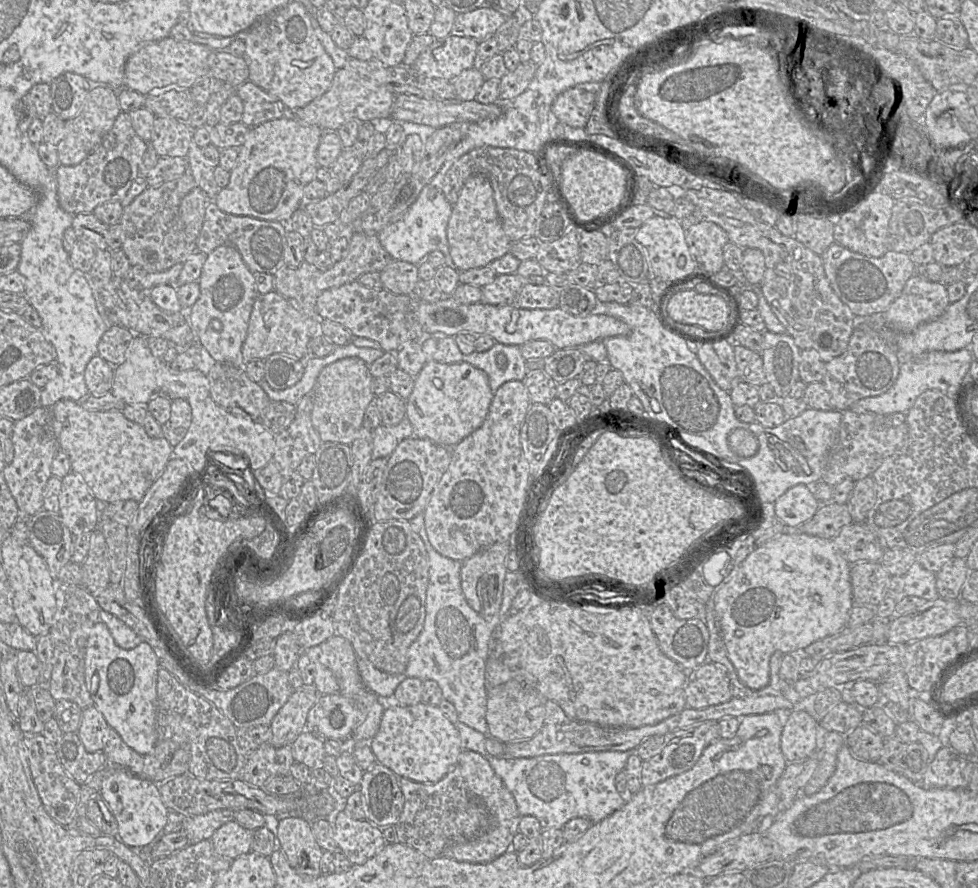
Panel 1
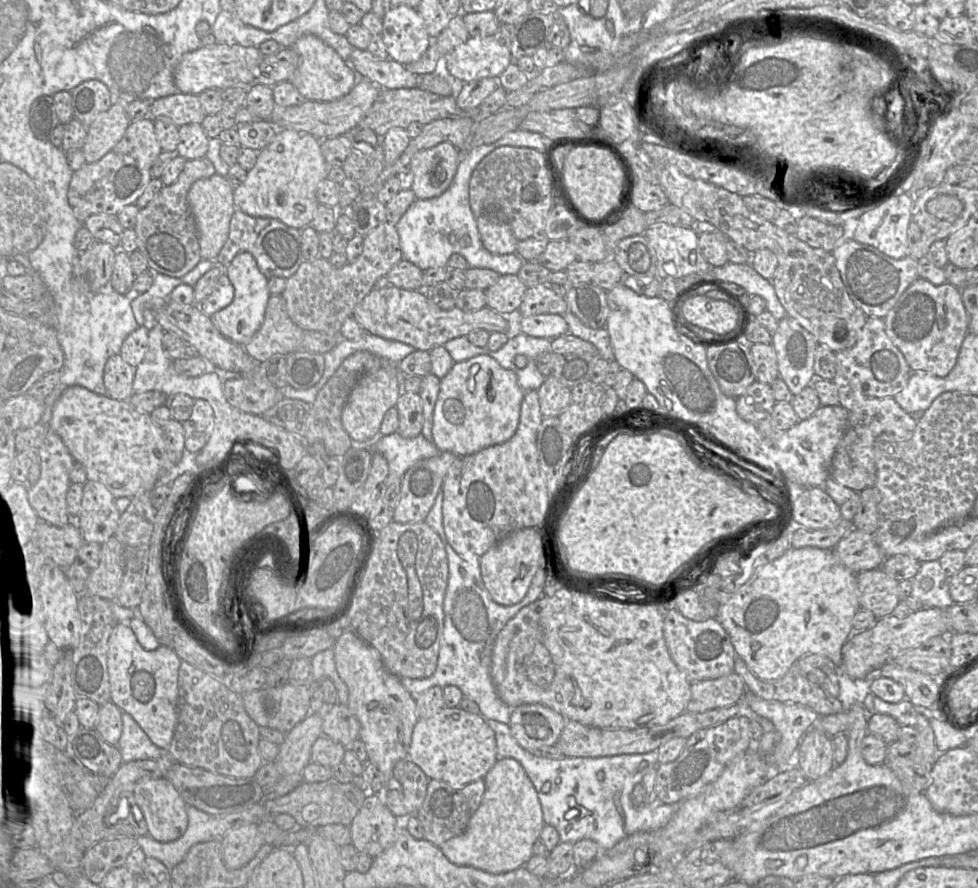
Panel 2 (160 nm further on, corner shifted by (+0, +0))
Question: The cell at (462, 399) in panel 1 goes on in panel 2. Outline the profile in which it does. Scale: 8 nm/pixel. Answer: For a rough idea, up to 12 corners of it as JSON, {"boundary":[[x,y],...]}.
{"boundary":[[489,355],[454,363],[433,444],[465,457],[508,441],[524,395]]}

